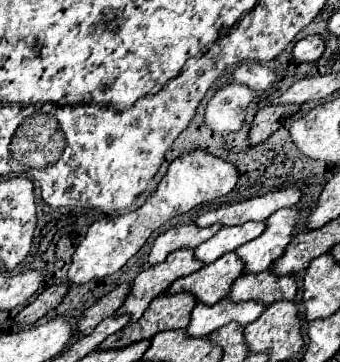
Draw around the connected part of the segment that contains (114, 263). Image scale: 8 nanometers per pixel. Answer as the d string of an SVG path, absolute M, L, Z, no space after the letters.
M191 151L183 157L177 157L167 167L167 173L159 181L155 193L147 197L139 209L119 217L99 219L89 227L85 239L79 243L79 247L73 253L73 261L67 271L67 283L81 285L93 279L103 279L119 271L145 245L145 241L157 227L193 209L199 203L213 201L221 195L227 195L235 187L235 183L237 183L237 169L231 163L221 161L219 157L213 157L205 151Z

